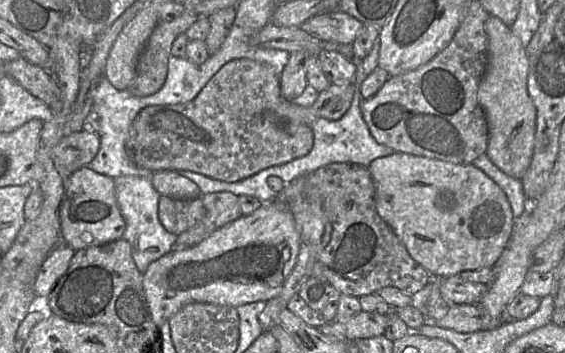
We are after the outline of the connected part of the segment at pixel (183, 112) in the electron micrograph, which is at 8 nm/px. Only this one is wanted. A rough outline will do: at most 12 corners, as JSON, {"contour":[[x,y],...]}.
{"contour":[[227,62],[190,102],[142,109],[125,143],[151,172],[236,182],[307,155],[268,115],[274,68]]}

